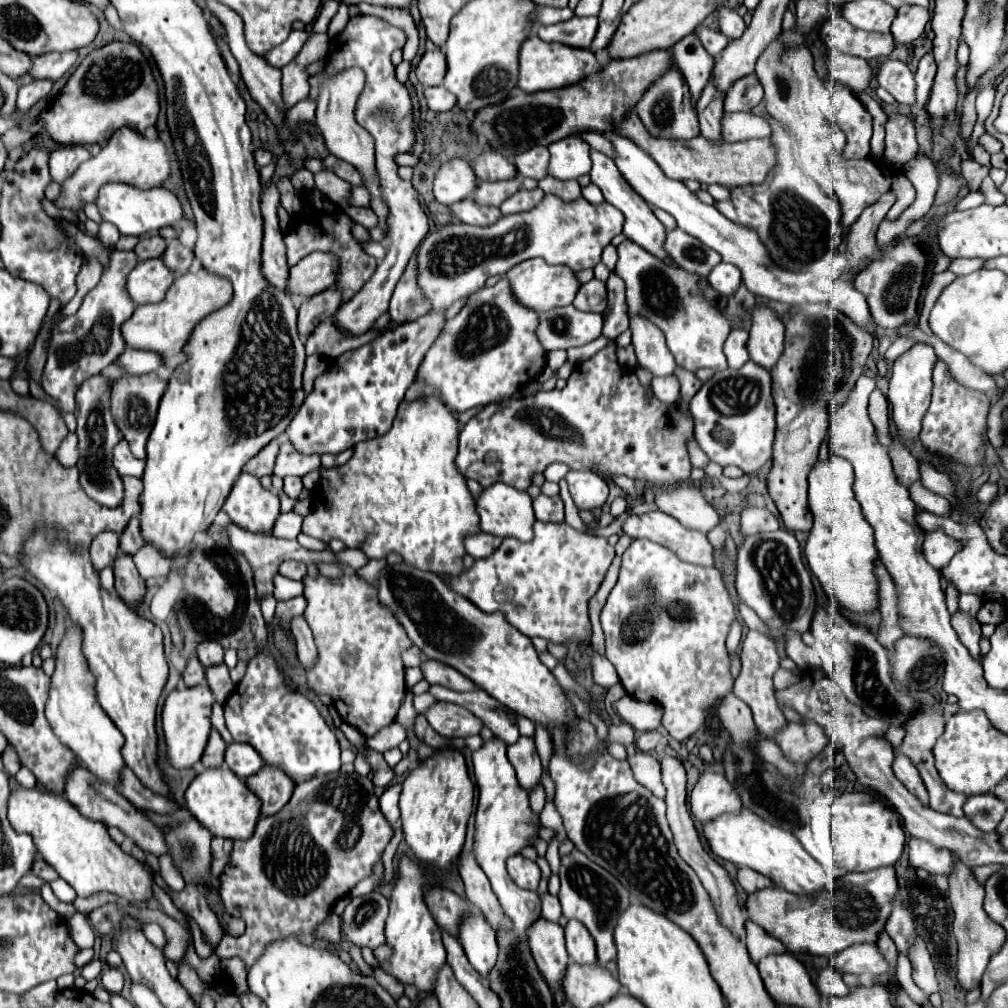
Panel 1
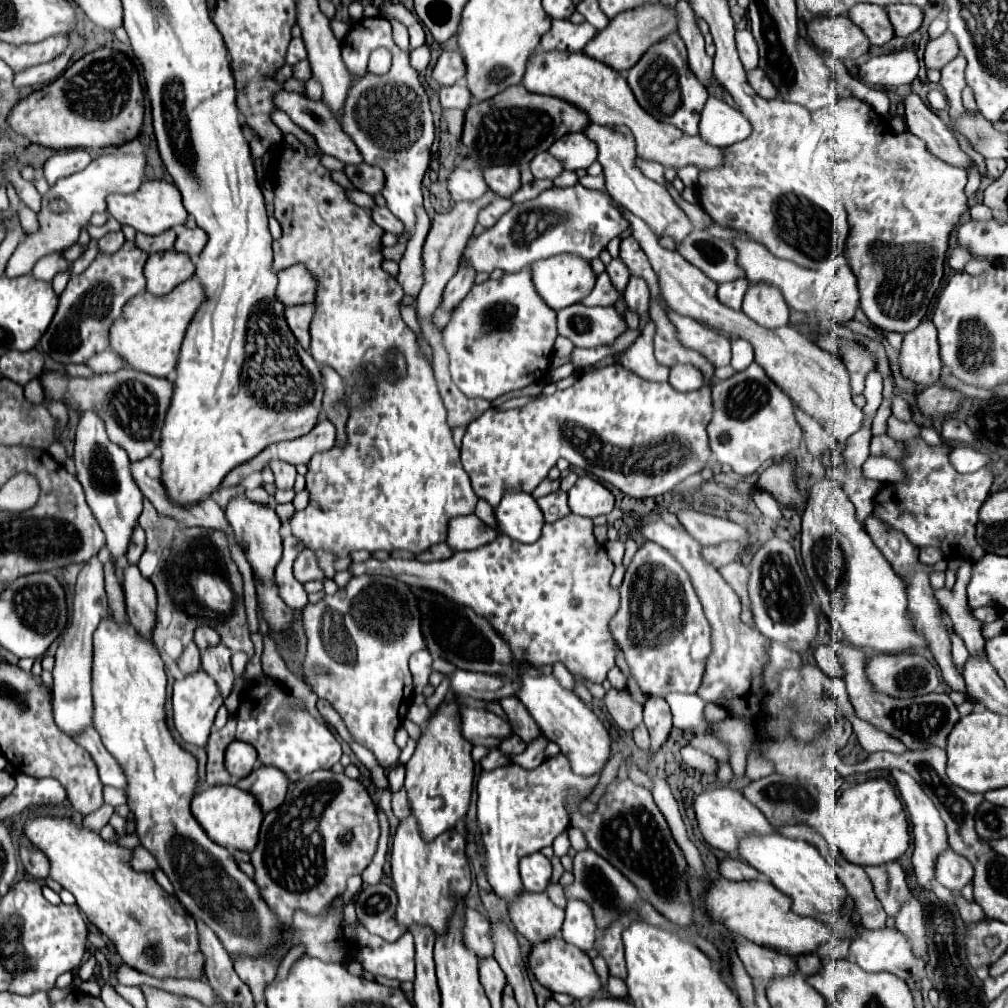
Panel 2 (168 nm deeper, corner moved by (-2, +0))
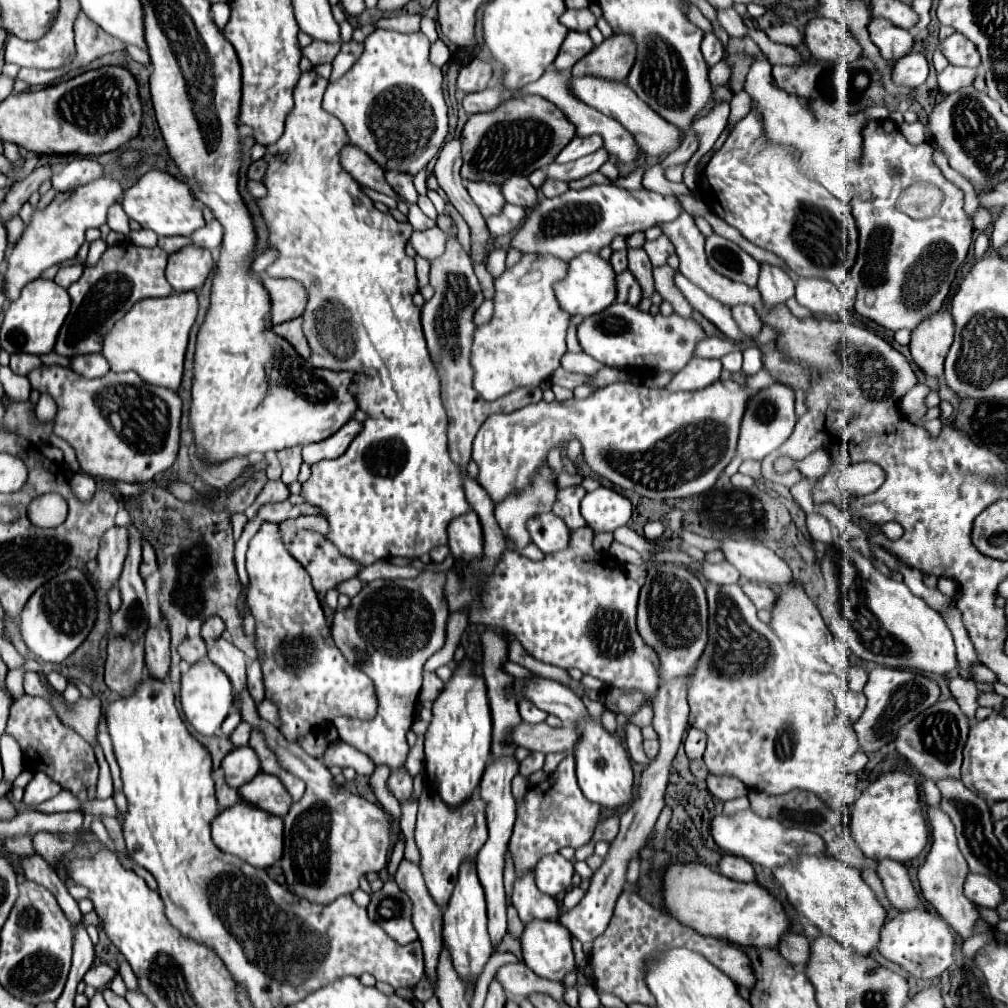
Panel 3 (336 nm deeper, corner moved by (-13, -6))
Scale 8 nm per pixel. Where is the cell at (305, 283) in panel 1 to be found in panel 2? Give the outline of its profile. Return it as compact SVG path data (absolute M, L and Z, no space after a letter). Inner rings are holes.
M302 263L278 271L276 297L288 307L298 303L314 303L316 287L318 279Z

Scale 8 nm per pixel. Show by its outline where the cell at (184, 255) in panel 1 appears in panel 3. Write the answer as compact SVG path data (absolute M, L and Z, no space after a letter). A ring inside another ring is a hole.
M217 219L209 221L205 227L201 227L193 233L193 245L197 245L197 247L215 249L221 245L221 241L223 241L223 227Z

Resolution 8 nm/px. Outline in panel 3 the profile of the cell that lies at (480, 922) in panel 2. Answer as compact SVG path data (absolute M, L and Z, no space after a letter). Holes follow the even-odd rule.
M513 965L501 967L497 971L497 979L503 983L507 993L515 999L523 999L531 993L547 993L555 1001L563 1001L563 995L565 995L563 983L541 979L529 967L513 967Z

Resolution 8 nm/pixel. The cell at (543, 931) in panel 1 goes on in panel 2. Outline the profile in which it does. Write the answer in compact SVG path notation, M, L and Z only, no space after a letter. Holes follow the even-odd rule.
M526 893L508 905L514 929L532 945L560 937L564 909L556 907L546 893Z

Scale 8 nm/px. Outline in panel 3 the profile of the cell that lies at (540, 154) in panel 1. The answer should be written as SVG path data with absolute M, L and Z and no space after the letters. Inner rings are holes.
M599 149L591 155L585 155L573 163L567 163L567 165L557 165L557 163L551 163L547 167L547 175L553 177L553 179L559 179L559 181L573 181L573 179L581 179L585 175L591 175L595 171L599 171L599 167L609 159L609 151L605 149Z

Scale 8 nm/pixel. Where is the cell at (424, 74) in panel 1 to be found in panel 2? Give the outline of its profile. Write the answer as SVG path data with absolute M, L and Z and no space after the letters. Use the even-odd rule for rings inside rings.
M444 51L432 71L432 79L438 85L454 85L456 81L462 79L464 73L464 65L462 65L462 57L458 51Z

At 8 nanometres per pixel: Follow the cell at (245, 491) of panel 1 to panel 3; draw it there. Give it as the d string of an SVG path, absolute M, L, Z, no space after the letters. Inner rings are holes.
M265 521L257 531L257 535L251 539L247 551L247 573L249 573L247 603L255 619L255 647L263 671L265 699L277 705L279 713L277 729L283 733L283 737L295 743L307 733L329 725L335 717L351 717L363 721L373 719L373 715L377 713L377 695L373 681L361 669L347 663L343 653L337 649L319 597L311 585L311 579L307 571L289 555L275 523Z

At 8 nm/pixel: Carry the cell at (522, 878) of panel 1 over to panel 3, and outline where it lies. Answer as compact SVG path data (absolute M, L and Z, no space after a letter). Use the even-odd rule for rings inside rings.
M553 853L541 859L541 863L537 863L535 881L543 893L555 897L571 885L573 873L573 863L561 857L559 853Z

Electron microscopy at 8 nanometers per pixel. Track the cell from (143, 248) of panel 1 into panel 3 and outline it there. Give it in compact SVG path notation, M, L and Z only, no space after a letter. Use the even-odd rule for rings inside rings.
M159 237L159 247L165 251L165 253L175 253L179 251L181 247L189 245L191 239L189 237Z

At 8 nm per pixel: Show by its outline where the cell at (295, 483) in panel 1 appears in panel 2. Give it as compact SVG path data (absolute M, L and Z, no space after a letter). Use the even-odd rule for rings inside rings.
M274 459L270 463L270 469L276 477L276 487L278 489L292 489L294 487L294 479L296 479L296 467L294 465L286 465L286 463Z

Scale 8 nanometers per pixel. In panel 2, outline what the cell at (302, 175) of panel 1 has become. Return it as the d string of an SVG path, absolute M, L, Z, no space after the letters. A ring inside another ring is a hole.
M278 109L278 111L270 113L270 119L272 119L272 123L276 123L280 129L284 129L284 133L292 133L292 135L298 137L304 145L310 145L310 155L316 155L316 153L318 153L318 147L316 147L314 139L308 137L302 129L298 129L298 125L294 125L294 123L290 121L290 117L286 117L286 113L282 113L282 111Z

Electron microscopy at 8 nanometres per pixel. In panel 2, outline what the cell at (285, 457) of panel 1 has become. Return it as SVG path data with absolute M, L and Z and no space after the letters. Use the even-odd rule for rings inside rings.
M326 419L326 421L318 421L316 427L292 441L282 441L278 443L278 459L286 461L290 465L308 465L308 461L312 459L314 453L324 453L328 449L334 447L334 425Z

